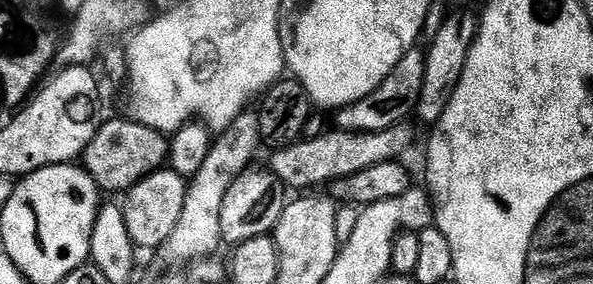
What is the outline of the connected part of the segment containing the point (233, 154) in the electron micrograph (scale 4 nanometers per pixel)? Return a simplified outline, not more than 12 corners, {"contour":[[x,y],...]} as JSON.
{"contour":[[239,114],[187,184],[169,251],[207,260],[229,184],[260,149],[259,115]]}

